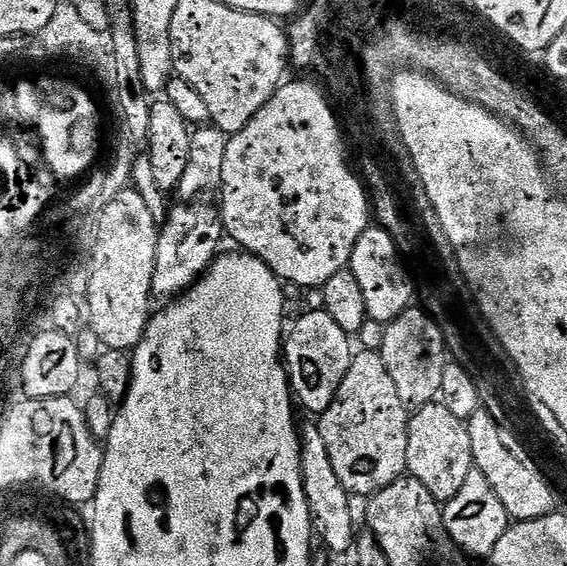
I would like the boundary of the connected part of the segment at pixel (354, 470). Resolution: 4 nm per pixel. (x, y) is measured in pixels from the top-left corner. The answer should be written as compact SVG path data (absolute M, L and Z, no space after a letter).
M358 350L330 407L319 415L331 469L335 469L335 477L343 481L350 496L372 497L406 474L410 414L410 408L399 401L395 381L391 381L380 351Z

